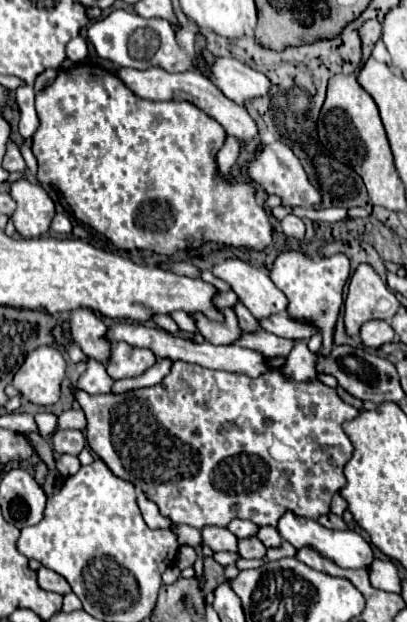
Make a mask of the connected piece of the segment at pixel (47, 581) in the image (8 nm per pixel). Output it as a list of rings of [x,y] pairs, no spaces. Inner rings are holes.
[[[41,566],[37,570],[37,576],[39,576],[39,586],[43,590],[57,592],[57,594],[69,594],[71,592],[71,587],[65,582],[65,578],[61,578],[59,574],[55,574],[53,570],[49,570],[45,566]]]

